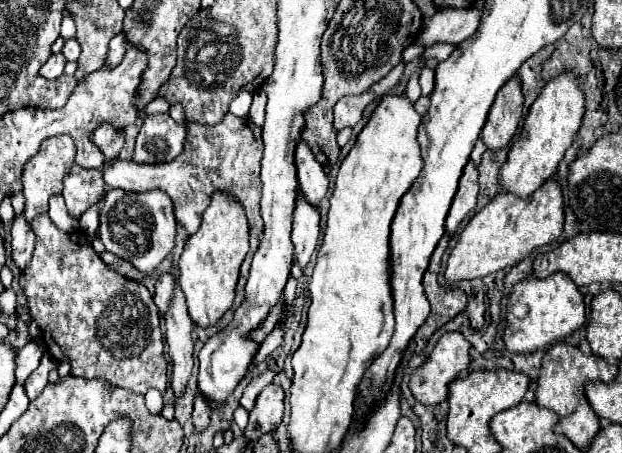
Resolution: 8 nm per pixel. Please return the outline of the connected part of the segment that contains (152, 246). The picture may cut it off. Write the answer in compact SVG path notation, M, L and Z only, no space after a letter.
M121 189L107 191L99 221L99 237L105 243L105 249L129 261L145 275L149 275L171 253L175 245L173 205L169 201L169 195L161 189L153 189L147 193L125 193Z

